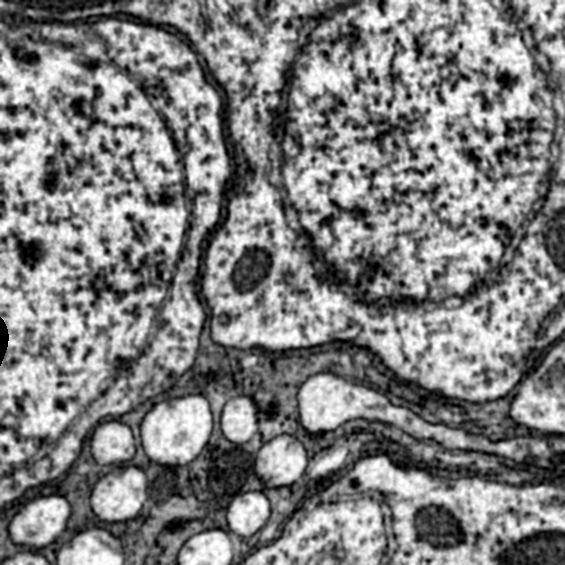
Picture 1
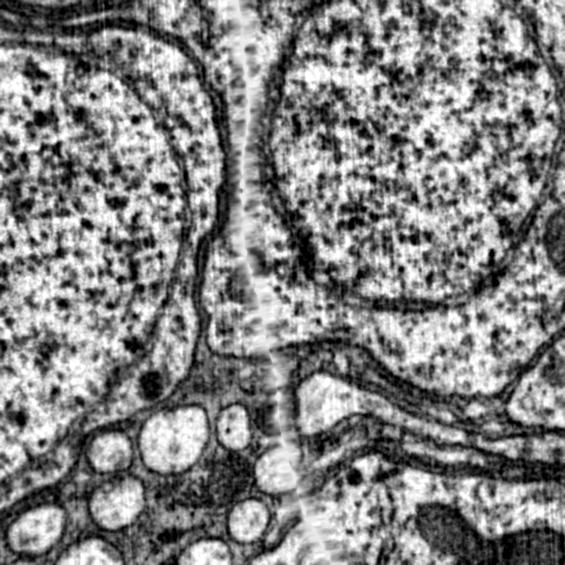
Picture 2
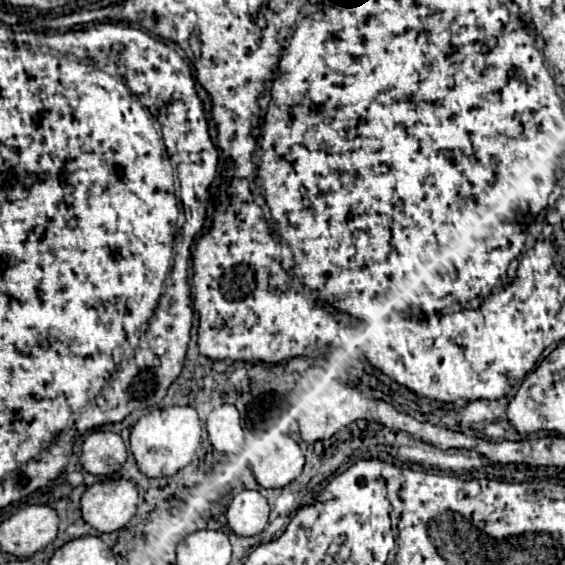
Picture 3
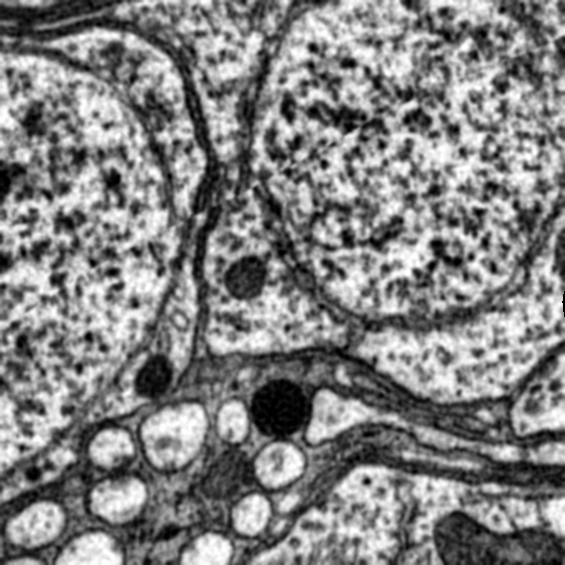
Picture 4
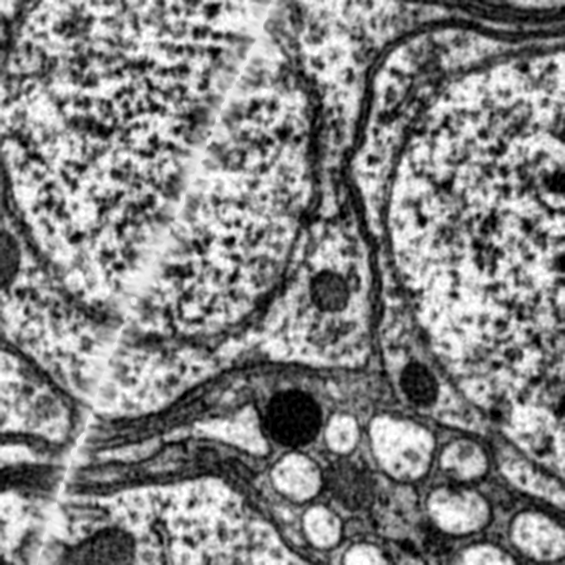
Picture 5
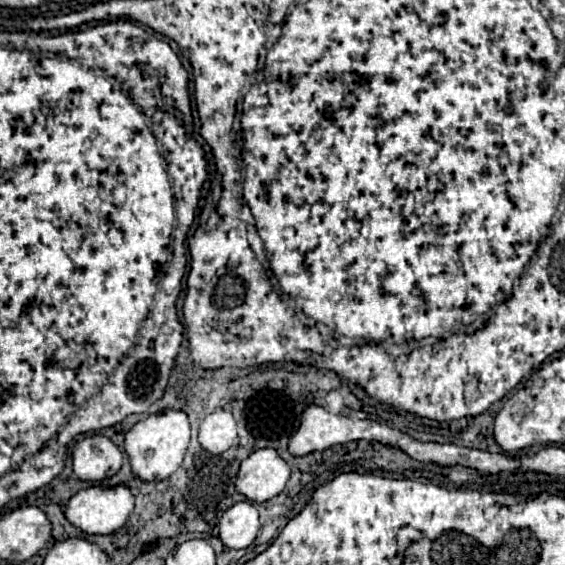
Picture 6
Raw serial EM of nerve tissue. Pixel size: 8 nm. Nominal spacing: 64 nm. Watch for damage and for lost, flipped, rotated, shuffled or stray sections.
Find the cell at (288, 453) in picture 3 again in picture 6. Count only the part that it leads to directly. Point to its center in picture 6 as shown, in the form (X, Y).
(263, 476)

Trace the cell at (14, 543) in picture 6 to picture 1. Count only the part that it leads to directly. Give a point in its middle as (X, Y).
(38, 524)

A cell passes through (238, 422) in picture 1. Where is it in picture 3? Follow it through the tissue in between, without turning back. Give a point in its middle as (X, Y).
(225, 431)

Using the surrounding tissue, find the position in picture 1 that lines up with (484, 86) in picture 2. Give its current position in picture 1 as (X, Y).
(485, 92)

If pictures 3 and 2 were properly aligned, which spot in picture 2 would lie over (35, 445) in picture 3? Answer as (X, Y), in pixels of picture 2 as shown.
(40, 447)

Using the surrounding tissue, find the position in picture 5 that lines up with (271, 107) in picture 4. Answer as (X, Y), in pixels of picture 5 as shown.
(282, 107)

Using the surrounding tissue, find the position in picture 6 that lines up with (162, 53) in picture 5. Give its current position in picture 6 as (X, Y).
(404, 58)

